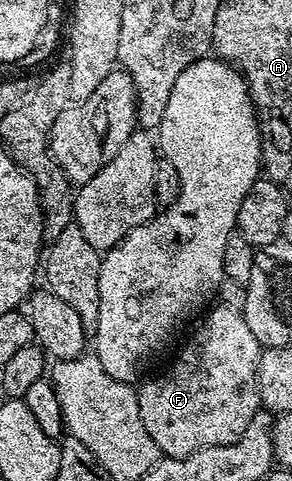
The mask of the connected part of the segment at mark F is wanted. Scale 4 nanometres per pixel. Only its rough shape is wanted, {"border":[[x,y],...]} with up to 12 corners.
{"border":[[242,313],[200,321],[136,389],[158,453],[234,444],[254,423],[263,346]]}

